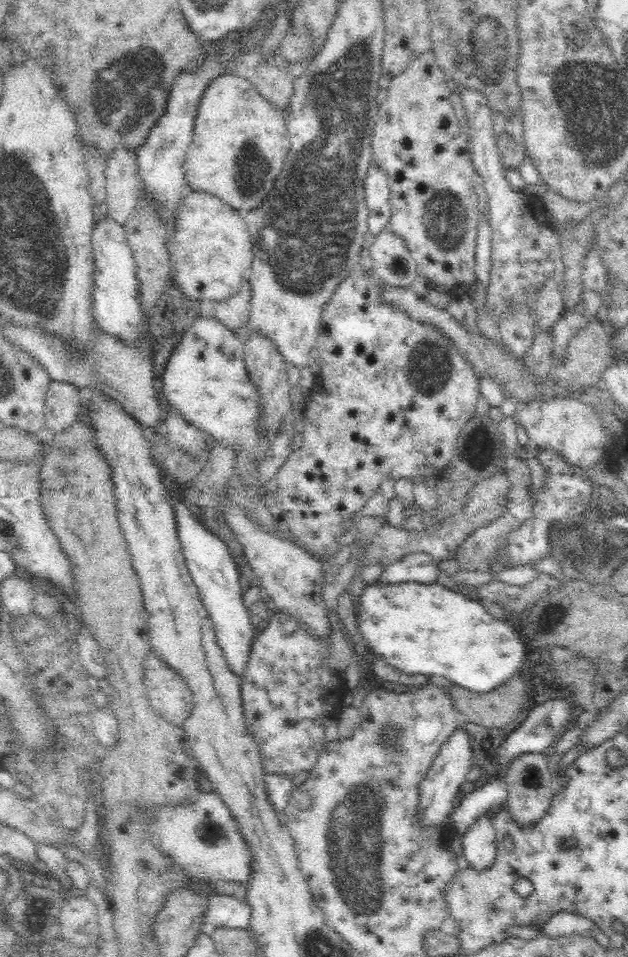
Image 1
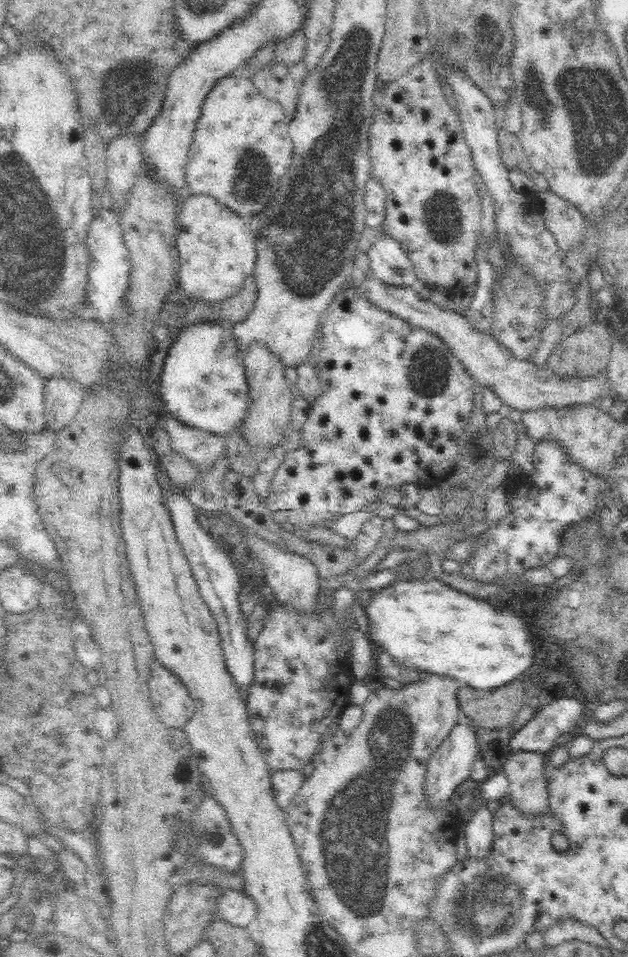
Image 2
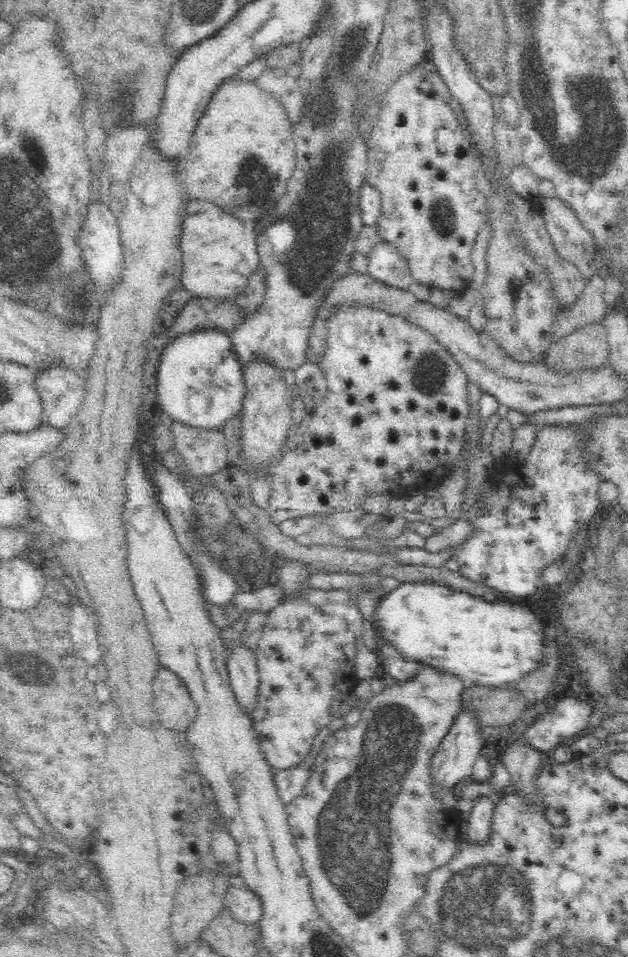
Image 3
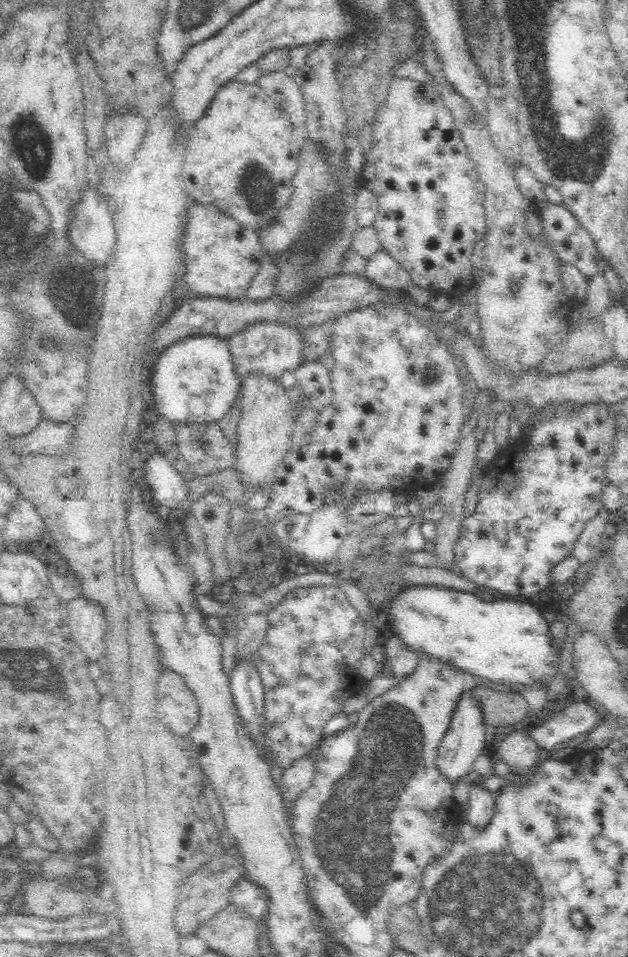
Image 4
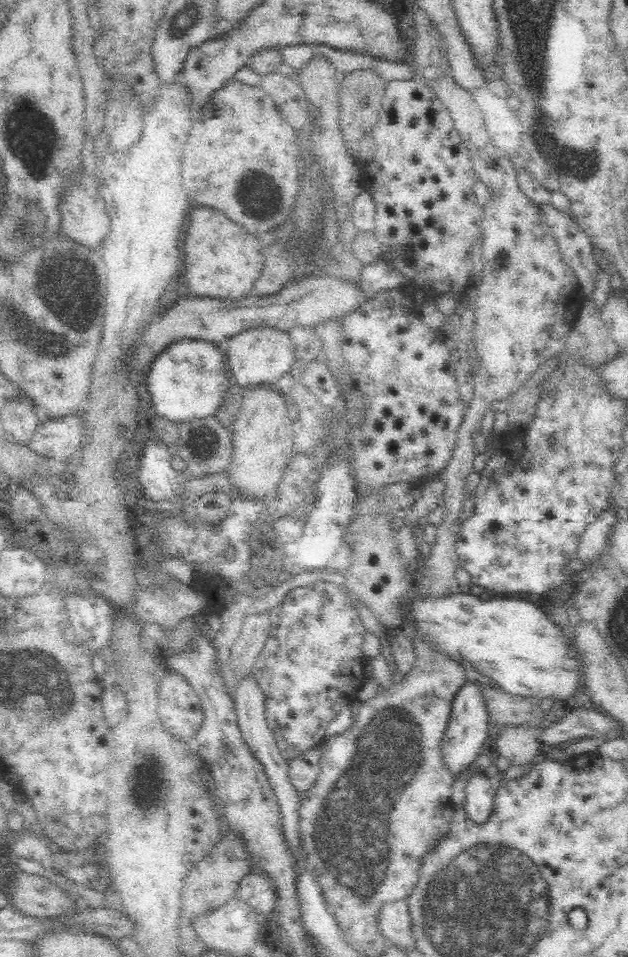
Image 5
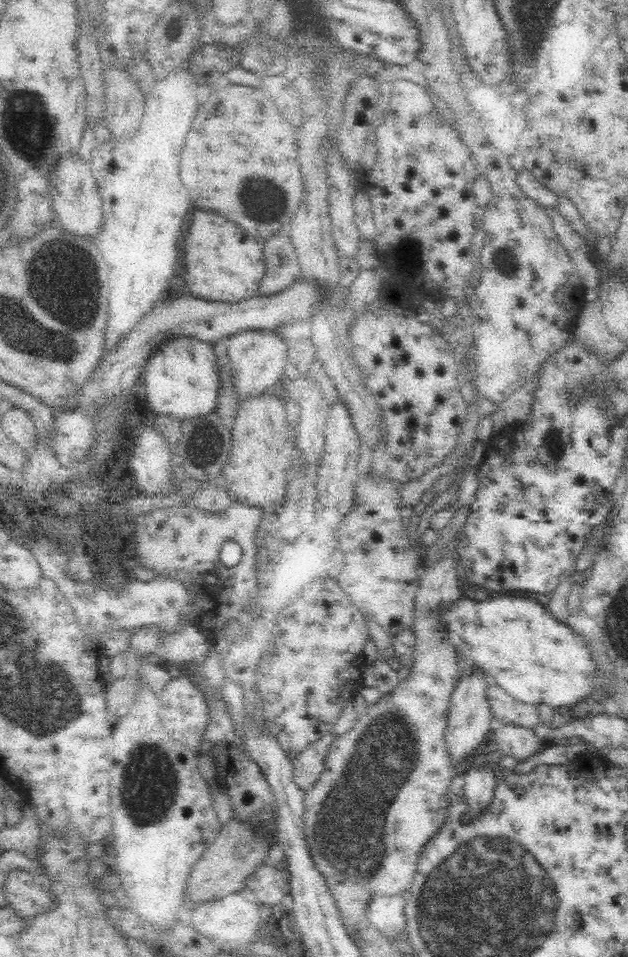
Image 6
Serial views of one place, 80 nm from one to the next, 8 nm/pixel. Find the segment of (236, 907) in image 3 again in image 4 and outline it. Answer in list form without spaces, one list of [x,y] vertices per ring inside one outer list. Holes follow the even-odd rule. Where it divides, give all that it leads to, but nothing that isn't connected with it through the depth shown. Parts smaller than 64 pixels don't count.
[[[244,875],[231,890],[231,902],[243,908],[256,922],[263,922],[269,913],[268,889]]]

